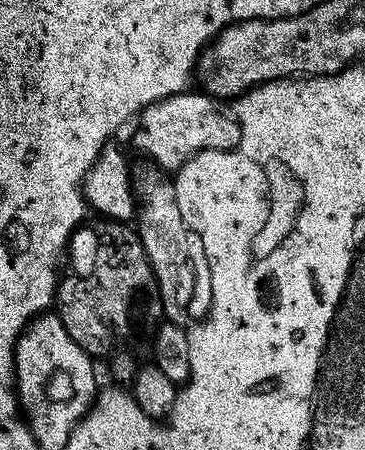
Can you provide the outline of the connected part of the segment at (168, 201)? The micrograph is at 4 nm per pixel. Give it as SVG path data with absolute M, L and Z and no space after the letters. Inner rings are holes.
M154 166L149 167L142 168L139 172L137 169L132 180L138 203L138 237L144 246L144 254L148 254L148 262L156 274L165 319L186 326L191 323L190 307L194 304L194 291L197 290L198 284L209 285L210 263L200 234L196 234L196 230L186 225L184 214L180 214L180 206L176 206L173 179L165 171Z

